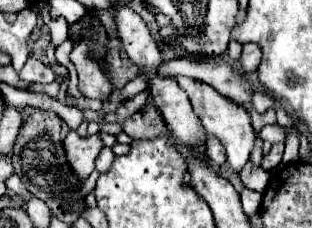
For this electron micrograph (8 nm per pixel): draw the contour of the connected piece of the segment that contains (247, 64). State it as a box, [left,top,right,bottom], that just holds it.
[240,44,260,72]

